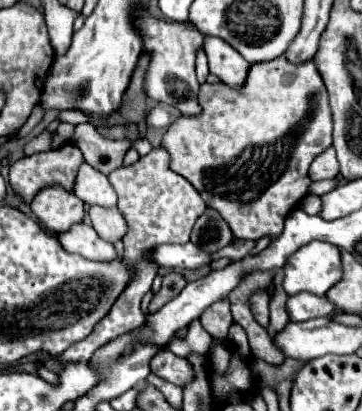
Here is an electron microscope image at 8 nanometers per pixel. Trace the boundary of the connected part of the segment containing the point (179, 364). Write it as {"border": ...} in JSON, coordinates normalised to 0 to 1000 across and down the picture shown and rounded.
{"border":[[[448,849],[448,859],[425,864],[425,873],[414,878],[414,898],[420,908],[436,908],[492,942],[514,942],[536,922],[530,883],[508,869],[486,869],[464,849]]]}

